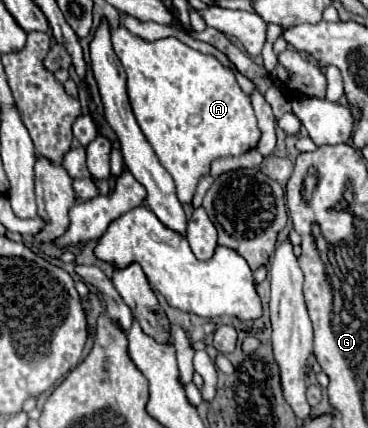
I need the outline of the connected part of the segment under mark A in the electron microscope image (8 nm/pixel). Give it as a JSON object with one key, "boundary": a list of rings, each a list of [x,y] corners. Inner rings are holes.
{"boundary":[[[118,25],[112,31],[112,45],[128,75],[126,87],[128,87],[128,97],[130,97],[134,117],[144,137],[156,151],[158,161],[172,175],[180,203],[188,205],[192,203],[200,177],[210,173],[210,163],[214,159],[228,157],[228,155],[242,155],[244,151],[250,151],[256,147],[260,139],[260,129],[256,125],[250,99],[236,83],[236,77],[230,69],[226,69],[212,55],[202,55],[200,51],[190,49],[176,37],[146,41],[138,35],[132,35],[124,25]]]}

